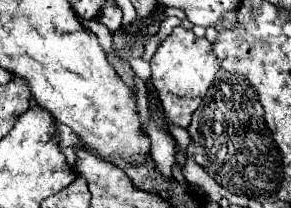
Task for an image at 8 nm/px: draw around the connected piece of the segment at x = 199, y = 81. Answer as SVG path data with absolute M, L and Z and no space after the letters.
M174 27L174 31L166 37L166 41L154 53L150 67L152 67L150 81L158 93L158 99L166 117L174 125L188 127L192 113L200 107L202 97L206 95L218 71L218 59L212 51L212 43L208 39L196 37L190 29Z

